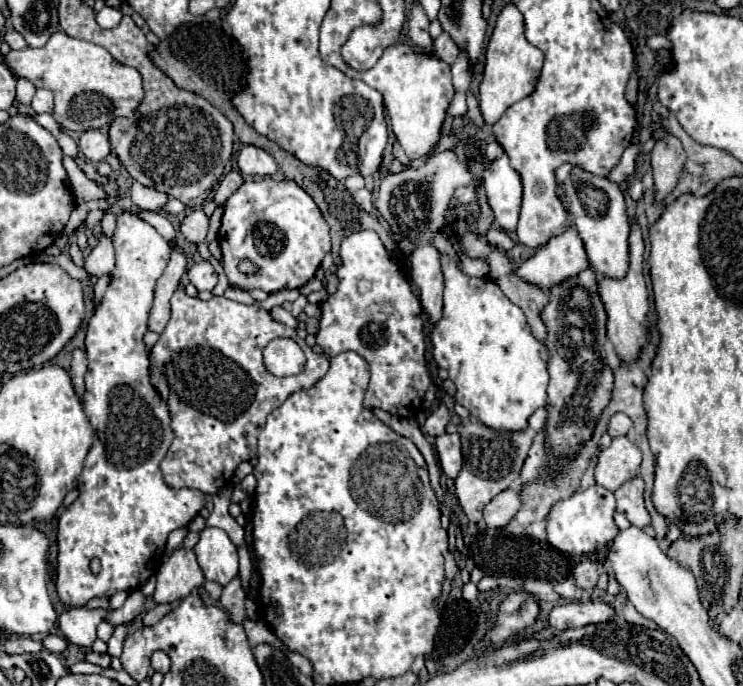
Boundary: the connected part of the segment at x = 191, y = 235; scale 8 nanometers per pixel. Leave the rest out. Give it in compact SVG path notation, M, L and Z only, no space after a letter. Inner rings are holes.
M188 209L182 223L180 223L180 233L190 241L190 243L202 243L208 233L208 217L204 215L202 209Z

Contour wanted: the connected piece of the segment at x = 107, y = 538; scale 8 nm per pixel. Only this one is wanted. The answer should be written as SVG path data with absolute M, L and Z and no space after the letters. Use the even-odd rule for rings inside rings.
M136 213L118 215L118 225L114 231L116 247L116 269L112 281L102 299L102 305L96 309L86 329L86 393L84 393L84 411L96 431L98 443L92 445L84 461L84 471L78 477L78 499L66 507L58 521L58 575L56 591L58 597L70 607L84 607L94 597L112 597L118 591L136 591L140 589L150 575L154 575L162 563L166 539L174 529L188 527L188 523L204 507L204 493L196 489L172 489L164 483L160 473L160 461L166 455L174 433L170 429L170 413L158 391L150 385L148 379L148 349L142 341L148 331L148 313L154 301L154 287L158 277L170 259L170 243ZM100 559L102 569L98 575L92 575L90 561Z

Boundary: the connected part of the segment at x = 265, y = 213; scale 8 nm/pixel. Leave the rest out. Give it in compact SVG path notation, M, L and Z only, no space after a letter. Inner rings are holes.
M264 177L260 181L248 179L230 195L224 205L218 243L222 251L222 267L232 287L256 287L266 293L276 293L280 289L298 289L314 277L322 257L330 251L330 233L318 205L302 187L288 179L274 181ZM242 257L254 259L260 273L240 273L238 263Z

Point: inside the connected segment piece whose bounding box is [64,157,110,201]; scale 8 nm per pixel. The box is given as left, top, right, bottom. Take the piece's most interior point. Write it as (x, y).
(85, 189)

